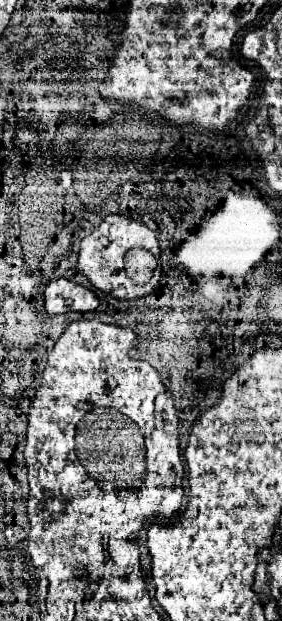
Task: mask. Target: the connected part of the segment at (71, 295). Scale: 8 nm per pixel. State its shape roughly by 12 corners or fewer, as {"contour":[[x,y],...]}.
{"contour":[[65,278],[51,280],[45,312],[89,312],[97,296]]}

